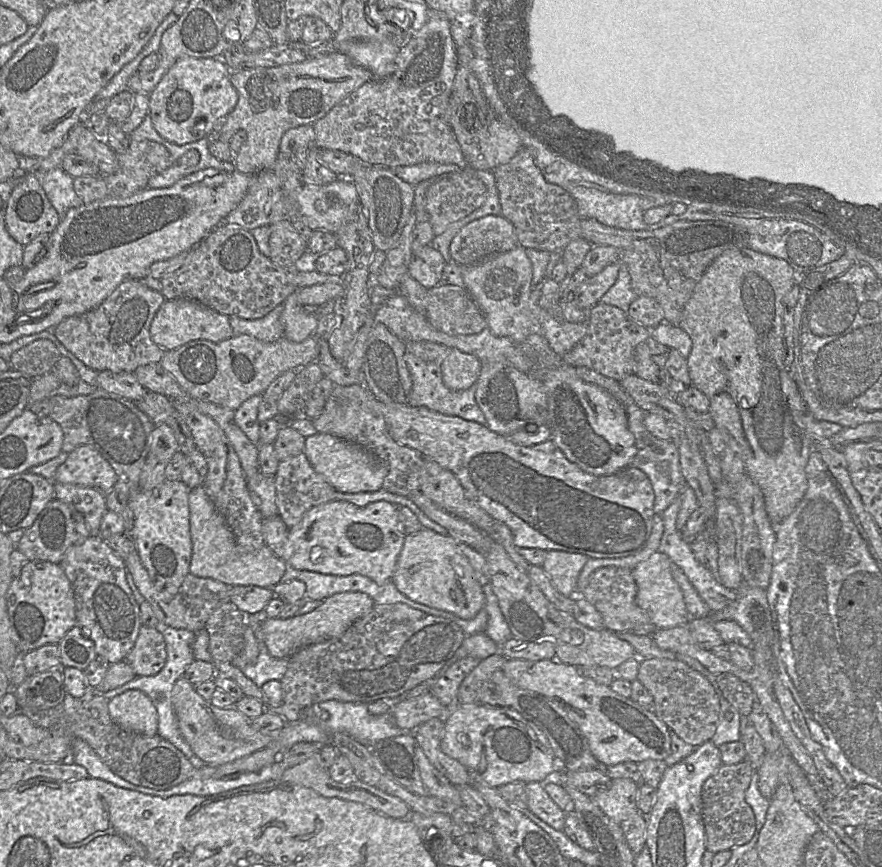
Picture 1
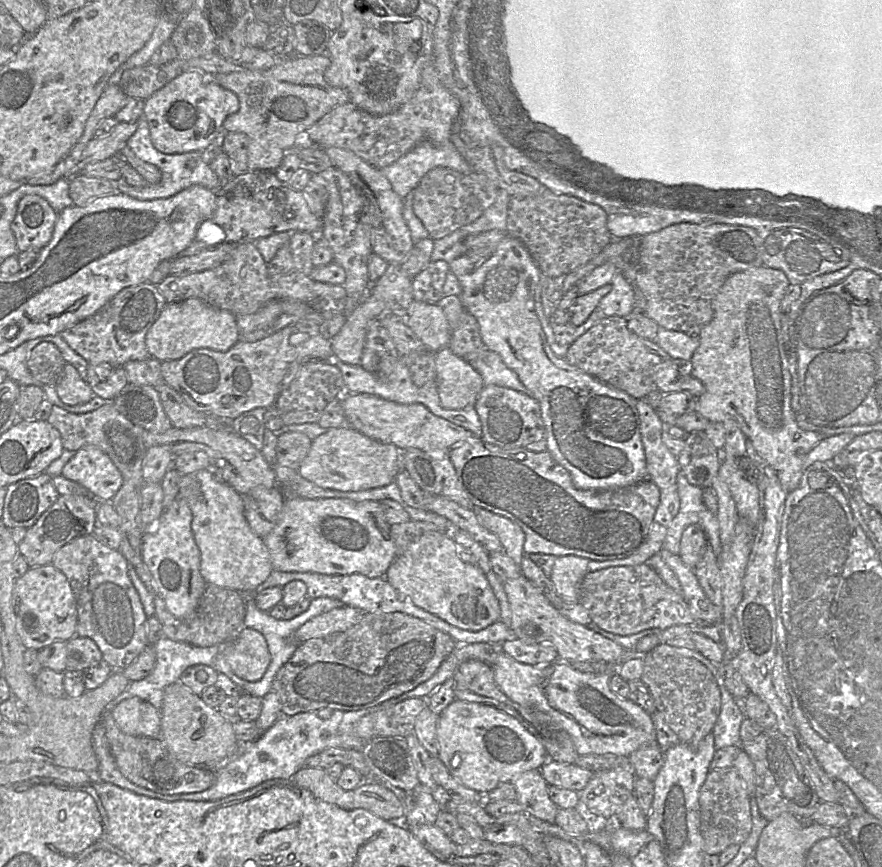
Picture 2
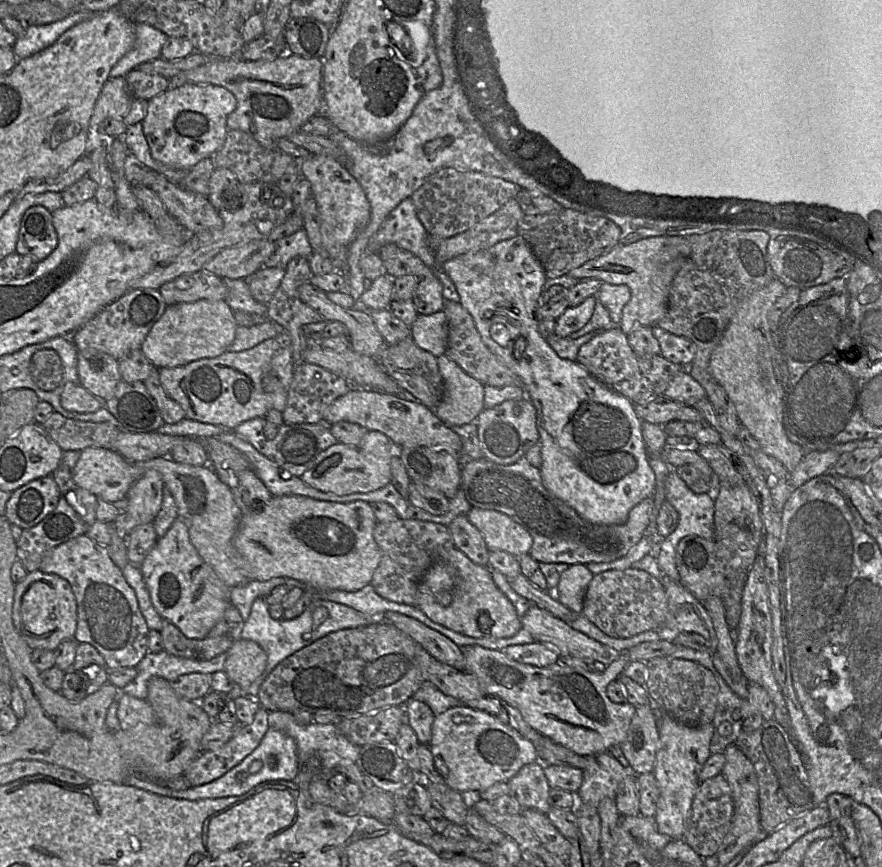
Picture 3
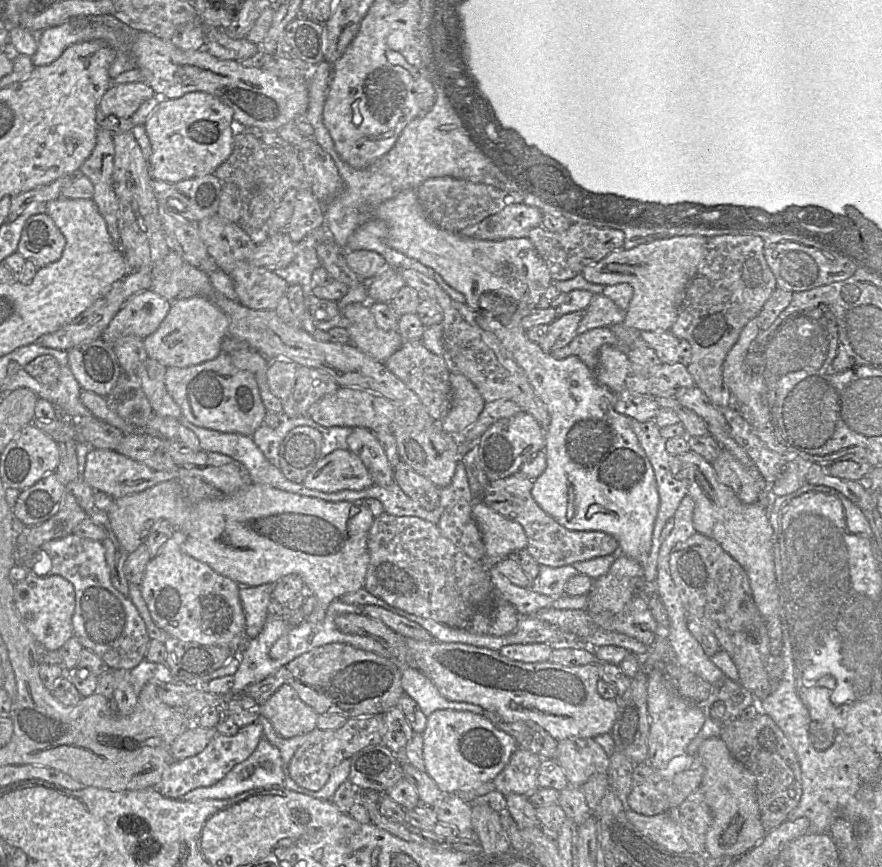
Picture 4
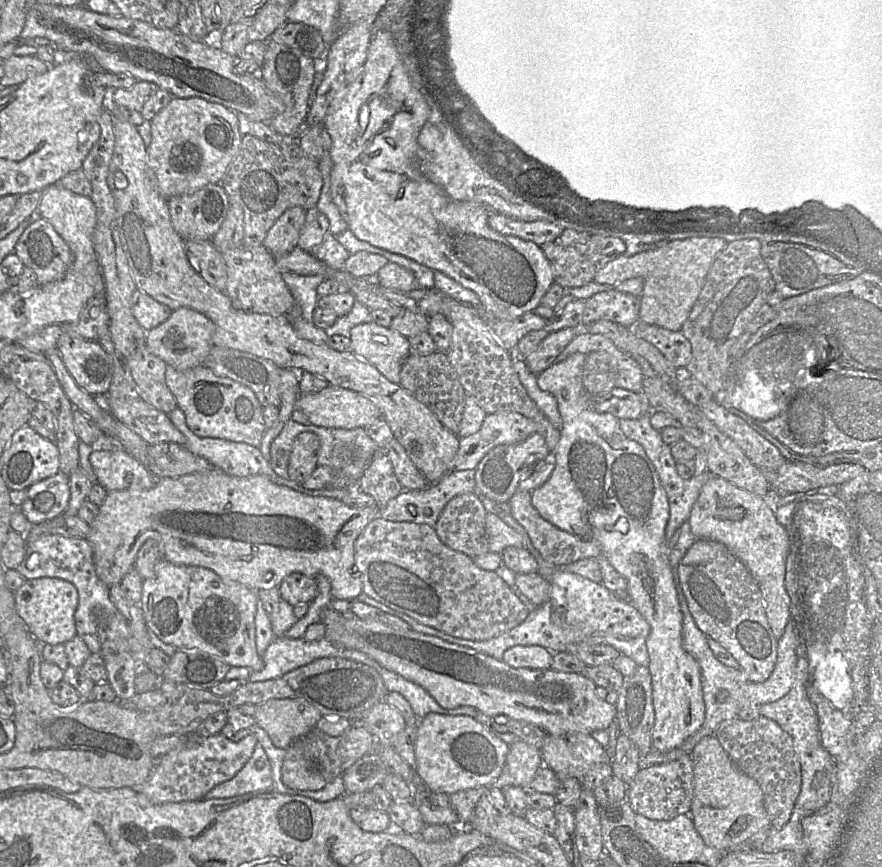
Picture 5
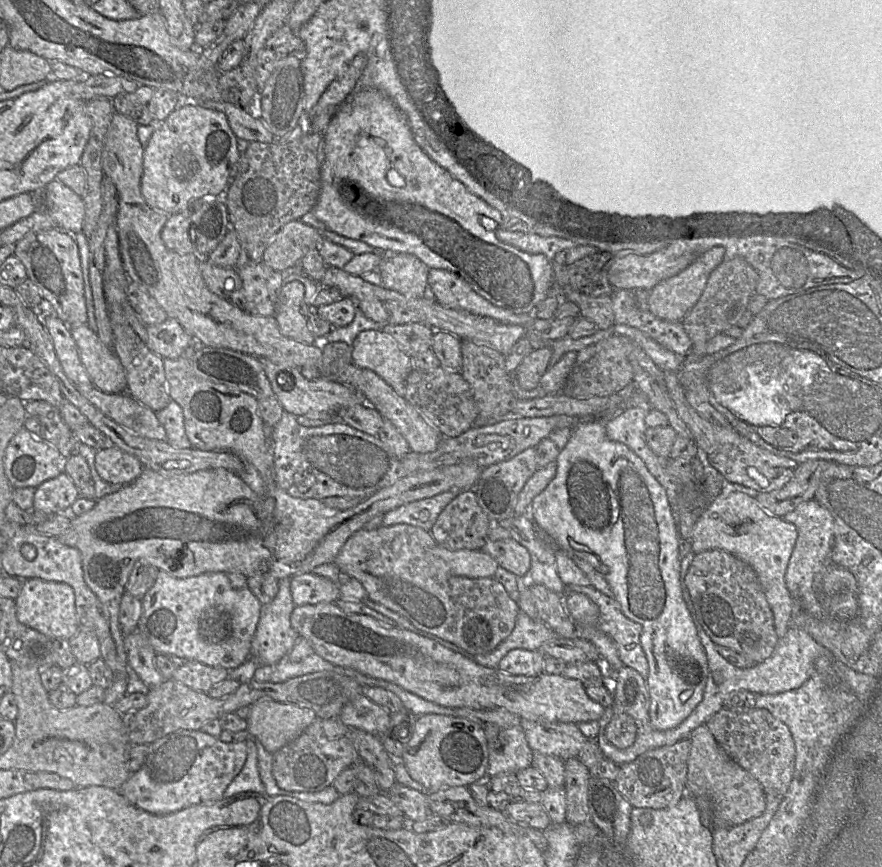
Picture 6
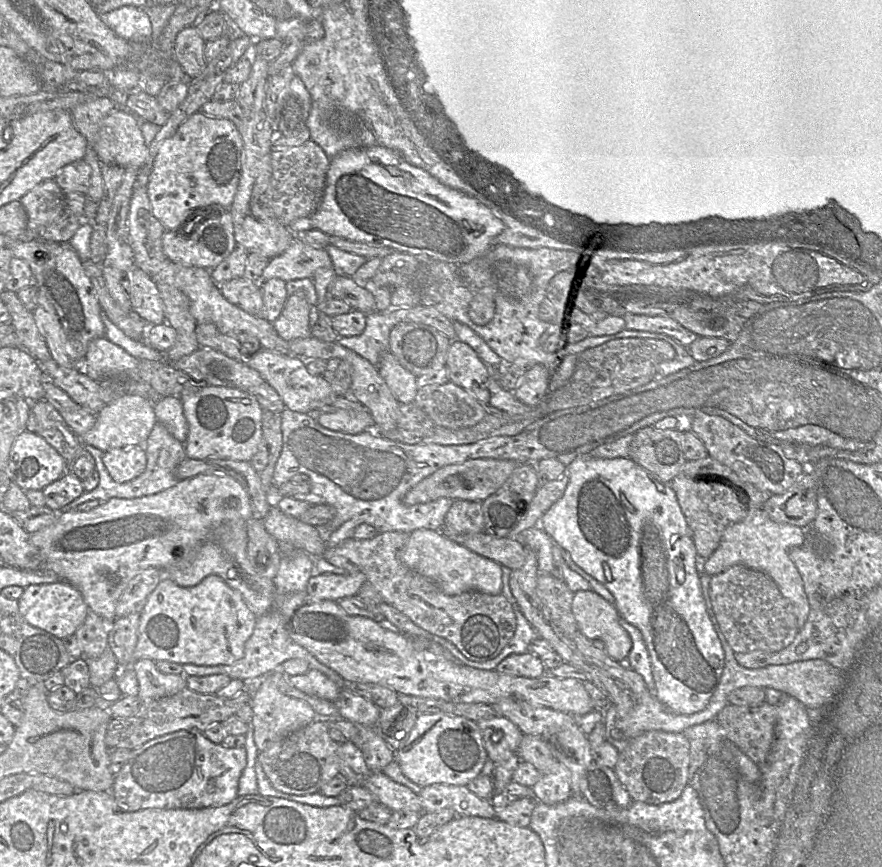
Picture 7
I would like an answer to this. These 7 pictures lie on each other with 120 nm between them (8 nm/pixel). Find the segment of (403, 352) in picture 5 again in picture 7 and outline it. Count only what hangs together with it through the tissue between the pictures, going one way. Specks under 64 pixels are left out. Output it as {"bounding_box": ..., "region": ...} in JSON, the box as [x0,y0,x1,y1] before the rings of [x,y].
{"bounding_box":[377,351,418,404],"region":[[[391,351],[382,355],[377,369],[399,404],[414,401],[418,378],[405,369]]]}

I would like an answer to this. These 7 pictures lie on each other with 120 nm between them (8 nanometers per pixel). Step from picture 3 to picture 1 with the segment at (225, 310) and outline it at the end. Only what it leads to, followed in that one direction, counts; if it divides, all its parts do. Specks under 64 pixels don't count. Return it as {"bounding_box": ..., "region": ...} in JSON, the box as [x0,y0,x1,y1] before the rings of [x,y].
{"bounding_box":[150,298,234,351],"region":[[[177,298],[164,302],[155,315],[150,336],[155,344],[166,351],[174,350],[195,340],[208,340],[214,343],[222,342],[234,336],[229,316],[202,304],[198,300]]]}

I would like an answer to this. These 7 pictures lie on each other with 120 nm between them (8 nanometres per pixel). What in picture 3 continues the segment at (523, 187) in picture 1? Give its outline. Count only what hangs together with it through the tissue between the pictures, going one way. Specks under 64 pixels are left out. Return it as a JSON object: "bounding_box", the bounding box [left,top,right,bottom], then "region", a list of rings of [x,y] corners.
{"bounding_box":[517,209,619,279],"region":[[[562,209],[557,214],[524,215],[517,226],[517,235],[527,242],[547,279],[565,276],[585,262],[606,254],[618,245],[619,234],[619,228],[609,219],[572,209]]]}

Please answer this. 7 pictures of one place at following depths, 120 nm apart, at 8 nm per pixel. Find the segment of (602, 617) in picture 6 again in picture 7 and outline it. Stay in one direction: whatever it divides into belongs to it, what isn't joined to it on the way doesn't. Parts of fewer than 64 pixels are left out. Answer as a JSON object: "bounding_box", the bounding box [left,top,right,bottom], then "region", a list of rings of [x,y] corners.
{"bounding_box":[620,616,655,692],"region":[[[620,616],[620,625],[625,629],[631,639],[631,650],[626,658],[626,666],[638,673],[644,680],[647,688],[654,692],[655,684],[651,671],[648,651],[637,627],[628,623]]]}

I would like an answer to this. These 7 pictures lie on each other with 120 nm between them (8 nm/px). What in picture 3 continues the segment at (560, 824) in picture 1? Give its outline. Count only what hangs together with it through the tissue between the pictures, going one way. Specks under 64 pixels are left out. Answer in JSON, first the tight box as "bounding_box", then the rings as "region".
{"bounding_box":[507,760,551,814],"region":[[[538,760],[523,766],[519,772],[507,781],[509,795],[522,809],[534,809],[547,814],[551,806],[548,802],[550,786],[544,775],[544,765]]]}

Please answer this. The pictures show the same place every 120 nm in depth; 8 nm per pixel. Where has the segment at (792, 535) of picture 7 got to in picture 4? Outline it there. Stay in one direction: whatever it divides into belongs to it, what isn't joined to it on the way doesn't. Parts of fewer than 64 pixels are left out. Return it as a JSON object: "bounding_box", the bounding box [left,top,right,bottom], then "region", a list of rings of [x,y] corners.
{"bounding_box":[676,451,780,619],"region":[[[687,451],[676,456],[688,468],[689,491],[694,501],[693,527],[719,543],[744,568],[749,578],[754,602],[765,619],[780,616],[780,595],[774,567],[774,530],[765,505],[741,502],[731,488],[718,481],[710,462],[700,454]]]}

